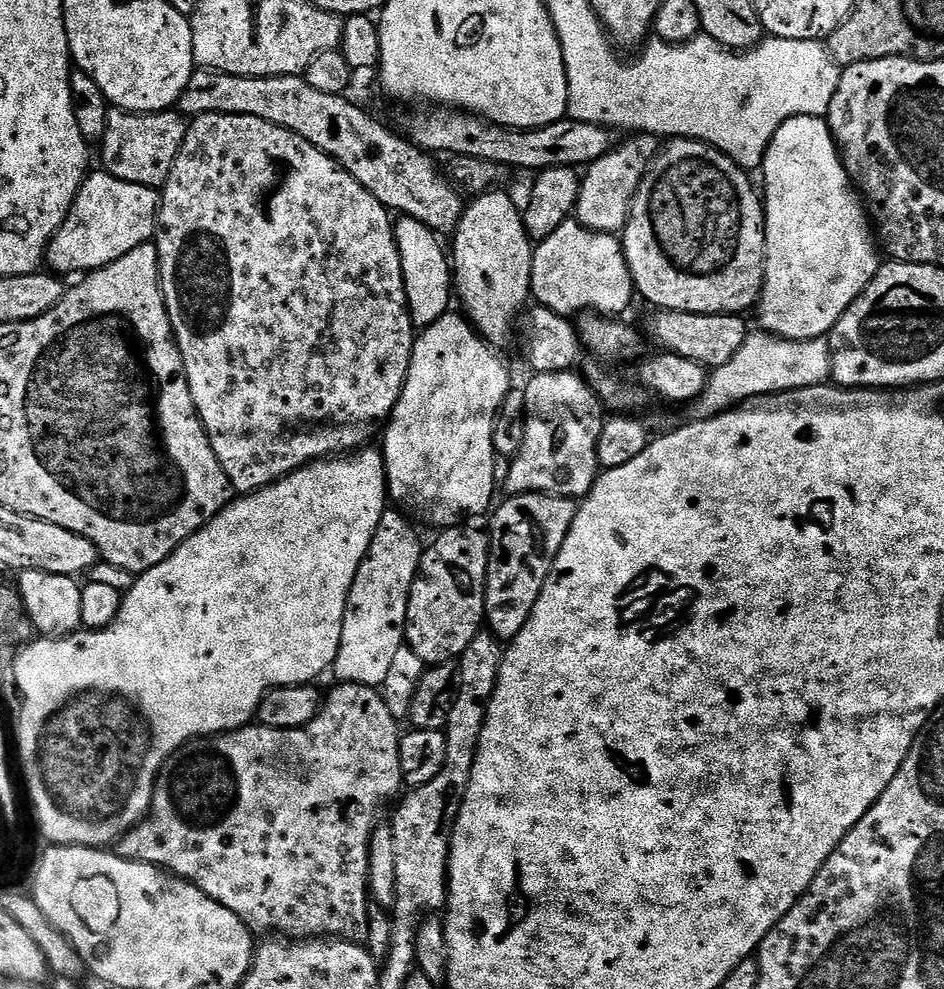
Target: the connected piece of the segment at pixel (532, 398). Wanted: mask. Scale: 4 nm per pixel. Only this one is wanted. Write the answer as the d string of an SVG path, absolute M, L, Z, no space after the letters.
M537 372L529 384L523 385L526 394L526 442L522 444L519 454L511 457L508 477L503 477L502 488L508 496L525 496L531 492L547 492L550 496L567 496L583 498L596 484L596 477L602 469L598 462L598 438L606 419L606 409L592 388L571 372Z

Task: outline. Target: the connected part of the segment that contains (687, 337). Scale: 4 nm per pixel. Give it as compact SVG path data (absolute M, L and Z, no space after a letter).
M653 311L648 320L648 332L652 340L666 352L673 352L682 358L690 358L711 370L718 366L726 366L738 350L742 350L742 342L750 335L750 327L740 314L725 314L722 316L703 316L689 312Z

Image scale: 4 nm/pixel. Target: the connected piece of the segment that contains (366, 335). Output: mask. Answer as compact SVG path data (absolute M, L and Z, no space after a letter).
M211 112L205 116L195 117L188 124L188 133L185 134L182 146L178 150L178 158L170 170L170 178L164 183L164 187L160 192L160 213L156 219L154 243L158 250L162 294L166 302L172 333L176 336L176 345L184 363L184 376L188 379L192 401L196 407L196 412L200 416L200 421L204 424L206 434L210 438L210 446L214 450L218 462L222 462L222 470L226 470L232 487L237 493L256 492L259 488L264 488L275 480L281 480L284 476L297 472L299 468L314 463L315 460L335 458L341 454L351 454L373 443L372 435L376 431L377 435L387 425L394 406L402 394L406 374L410 370L412 347L416 344L418 332L412 323L412 315L408 309L406 282L402 274L402 258L396 245L393 217L390 215L389 209L385 208L382 202L378 202L378 198L374 198L374 194L370 194L370 190L362 187L336 160L331 160L326 154L322 154L322 150L310 146L310 142L306 142L306 138L298 138L298 134L294 134L282 126L274 126L262 118L254 118L253 116L235 116L234 114L214 114Z

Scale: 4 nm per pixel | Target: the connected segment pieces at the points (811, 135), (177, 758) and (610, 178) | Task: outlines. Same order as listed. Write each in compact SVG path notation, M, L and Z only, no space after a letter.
M795 116L790 118L777 130L774 138L769 142L764 151L764 188L762 184L762 203L764 205L764 287L760 289L758 309L760 308L759 327L773 336L781 336L787 340L819 340L831 333L832 327L842 318L842 314L859 296L864 293L866 286L876 276L876 271L881 266L881 257L876 257L878 240L874 235L873 225L866 211L866 205L848 171L844 169L844 162L840 159L840 149L836 146L836 139L828 128L827 119L818 116Z
M364 684L335 685L323 697L320 712L308 724L307 728L274 730L263 726L239 728L236 732L226 732L218 736L205 736L191 740L169 756L168 761L160 767L156 776L156 785L152 795L152 805L148 815L136 827L120 837L119 855L127 860L140 860L143 864L152 864L189 880L194 886L202 889L207 896L214 898L226 910L234 910L238 918L252 929L253 933L279 934L284 938L339 938L353 942L364 942L368 939L368 847L372 831L375 830L378 817L376 811L402 788L402 766L400 765L400 737L402 728L390 714L384 697L375 688Z
M636 134L626 139L628 140L622 144L617 143L609 152L602 154L602 158L583 169L574 216L582 226L595 232L623 233L628 225L628 215L636 191L640 189L640 183L648 173L652 159L660 153L662 147L661 137L658 136Z

